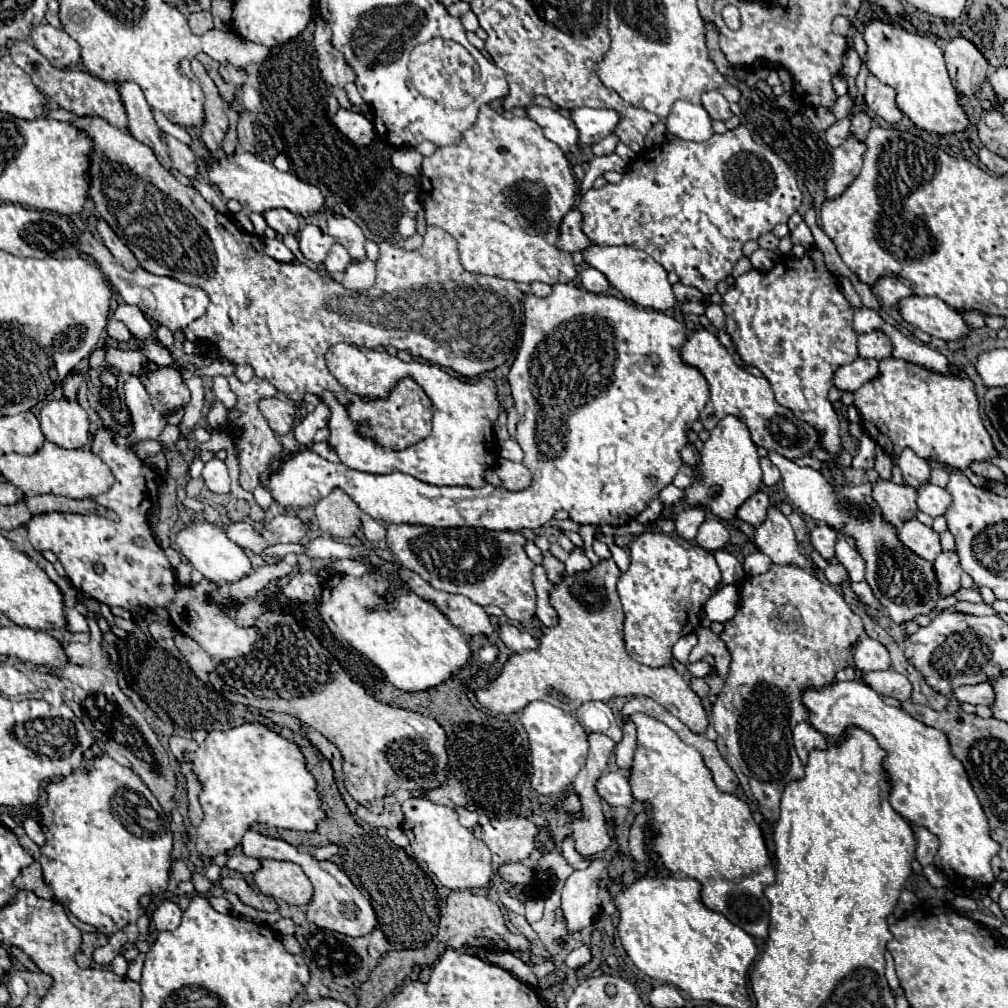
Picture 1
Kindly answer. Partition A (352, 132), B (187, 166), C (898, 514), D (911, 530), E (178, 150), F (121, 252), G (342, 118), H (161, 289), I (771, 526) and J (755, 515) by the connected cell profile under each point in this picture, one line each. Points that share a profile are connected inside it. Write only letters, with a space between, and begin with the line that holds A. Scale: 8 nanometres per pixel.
A G
B E
C
D
F
H
I
J

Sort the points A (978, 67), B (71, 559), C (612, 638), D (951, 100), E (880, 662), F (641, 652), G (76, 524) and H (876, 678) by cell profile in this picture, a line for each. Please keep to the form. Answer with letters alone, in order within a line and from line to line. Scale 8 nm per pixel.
A
B G
C
D
E
F
H

